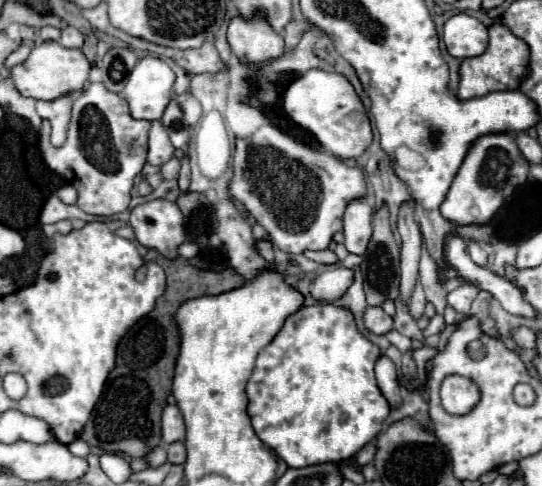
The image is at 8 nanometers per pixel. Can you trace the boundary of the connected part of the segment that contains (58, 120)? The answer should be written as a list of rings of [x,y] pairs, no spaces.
[[[72,94],[60,96],[56,100],[40,100],[36,104],[38,114],[52,124],[52,144],[62,146],[68,132],[68,120],[72,112]]]

